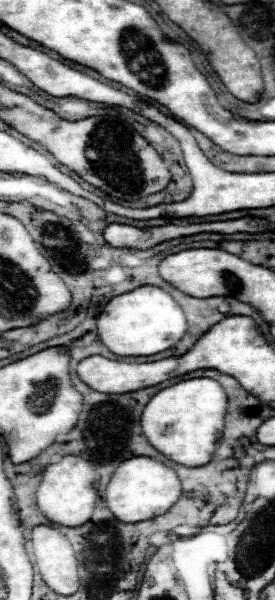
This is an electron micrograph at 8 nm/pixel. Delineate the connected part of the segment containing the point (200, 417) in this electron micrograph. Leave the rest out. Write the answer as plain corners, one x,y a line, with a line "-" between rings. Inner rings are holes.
191,378
157,392
141,414
141,428
153,448
165,458
183,466
203,466
217,450
225,426
225,414
227,396
223,386
213,378

